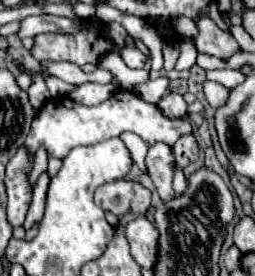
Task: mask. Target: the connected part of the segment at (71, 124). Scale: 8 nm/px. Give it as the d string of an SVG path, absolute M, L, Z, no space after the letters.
M117 90L109 100L105 100L99 106L83 106L73 102L71 98L51 98L35 116L31 124L31 132L25 140L29 152L35 152L41 146L47 148L49 156L65 158L75 146L91 146L95 142L119 136L121 132L135 132L145 142L155 144L157 140L167 142L173 146L181 134L191 132L191 124L187 120L171 120L161 114L161 110L145 100L141 100L135 92L129 90Z

